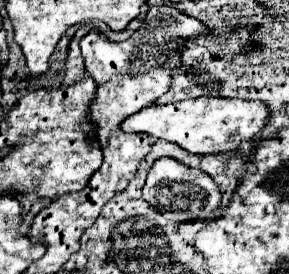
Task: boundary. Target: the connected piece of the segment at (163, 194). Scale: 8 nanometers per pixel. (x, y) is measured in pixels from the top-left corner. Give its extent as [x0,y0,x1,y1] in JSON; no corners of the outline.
[144,158,220,222]

